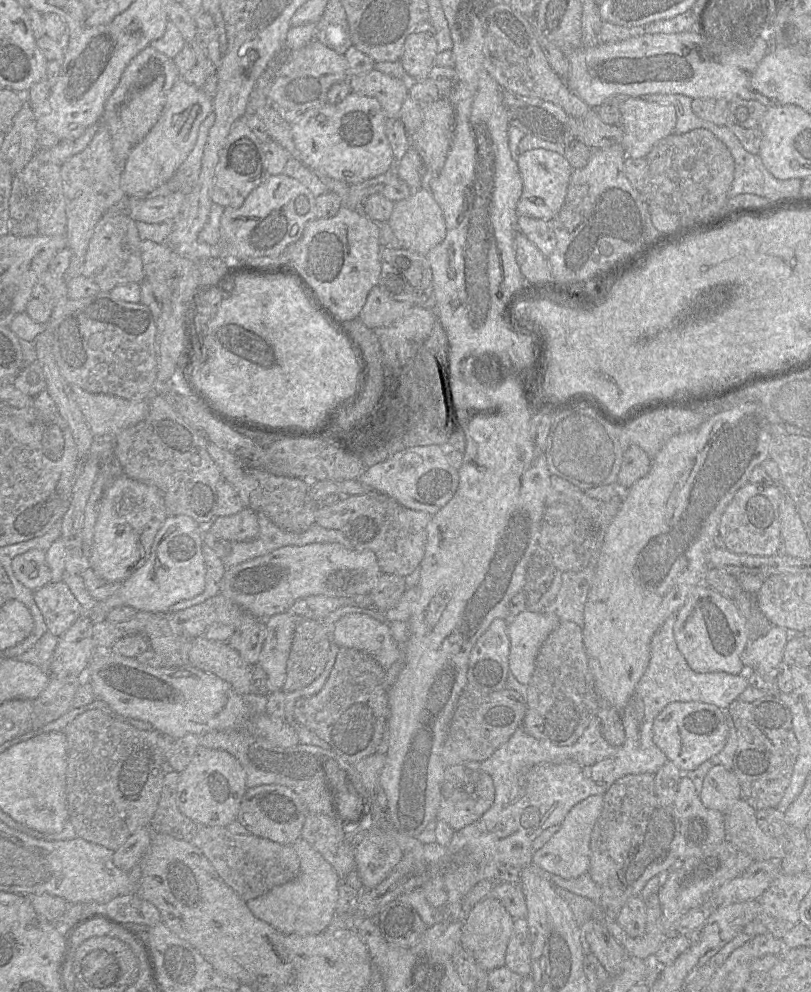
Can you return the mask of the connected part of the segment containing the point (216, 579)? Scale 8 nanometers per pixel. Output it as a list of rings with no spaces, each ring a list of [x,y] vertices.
[[[203,544],[203,555],[206,565],[204,590],[190,599],[182,600],[172,605],[171,611],[183,610],[202,603],[221,592],[221,582],[227,569],[226,561],[223,561],[209,545]]]

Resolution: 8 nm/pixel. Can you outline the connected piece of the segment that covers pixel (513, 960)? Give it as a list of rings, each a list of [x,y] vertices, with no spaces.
[[[526,918],[514,919],[505,964],[514,972],[531,973],[531,934]]]

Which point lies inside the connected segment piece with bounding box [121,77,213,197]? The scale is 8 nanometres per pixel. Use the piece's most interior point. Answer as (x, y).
(153, 161)

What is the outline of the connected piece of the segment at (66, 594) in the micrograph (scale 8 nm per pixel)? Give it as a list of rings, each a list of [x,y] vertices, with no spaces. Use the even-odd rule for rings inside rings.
[[[64,581],[49,583],[34,591],[48,631],[62,636],[82,615],[83,608]]]

